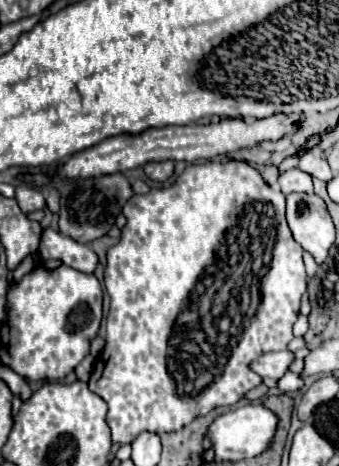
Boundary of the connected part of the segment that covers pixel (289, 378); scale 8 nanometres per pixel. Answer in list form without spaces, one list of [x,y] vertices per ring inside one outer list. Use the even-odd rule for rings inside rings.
[[[287,372],[281,380],[279,380],[279,390],[281,392],[297,392],[305,386],[303,378],[299,374],[293,374],[293,372]]]

